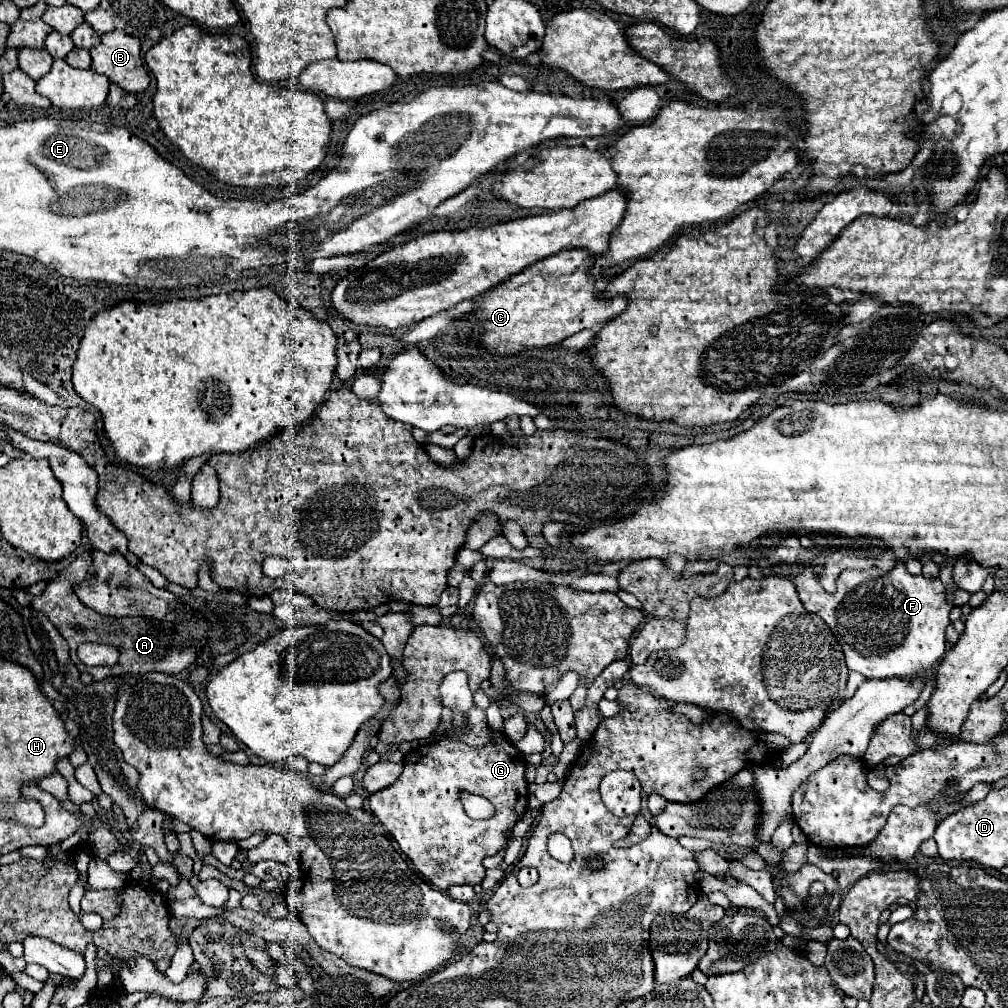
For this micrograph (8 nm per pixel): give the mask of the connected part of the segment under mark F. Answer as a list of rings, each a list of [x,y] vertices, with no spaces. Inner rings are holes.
[[[897,561],[891,571],[883,571],[879,567],[871,567],[865,571],[841,571],[837,577],[835,593],[827,593],[821,583],[819,575],[813,567],[797,565],[797,573],[791,573],[791,581],[797,587],[797,595],[809,613],[819,615],[833,635],[837,637],[839,645],[845,653],[845,663],[851,671],[861,673],[867,679],[889,679],[901,677],[911,679],[923,675],[933,669],[943,659],[945,653],[945,629],[951,623],[949,611],[953,603],[947,601],[949,589],[939,577],[925,577],[925,575],[911,575],[903,561]]]

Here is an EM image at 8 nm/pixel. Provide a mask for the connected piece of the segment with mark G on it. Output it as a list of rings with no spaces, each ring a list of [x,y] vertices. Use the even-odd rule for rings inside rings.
[[[453,711],[453,727],[435,743],[423,745],[409,751],[405,755],[405,769],[401,777],[387,789],[377,791],[369,797],[369,809],[379,819],[379,823],[391,833],[391,837],[397,841],[401,847],[403,855],[415,865],[415,869],[427,879],[429,885],[433,885],[439,891],[445,891],[451,885],[481,885],[485,877],[485,867],[483,859],[489,855],[497,855],[499,851],[505,849],[505,843],[509,841],[507,831],[525,815],[527,811],[527,779],[525,779],[525,769],[527,769],[527,759],[523,753],[517,751],[517,747],[507,739],[507,735],[489,729],[489,741],[483,747],[471,747],[459,739],[453,739],[451,735],[457,733],[461,727],[467,725],[467,715],[465,713],[455,713]],[[459,791],[469,791],[473,795],[487,797],[495,813],[485,819],[485,821],[475,821],[471,819],[461,801],[459,801]],[[437,863],[447,863],[445,869],[441,869]]]

